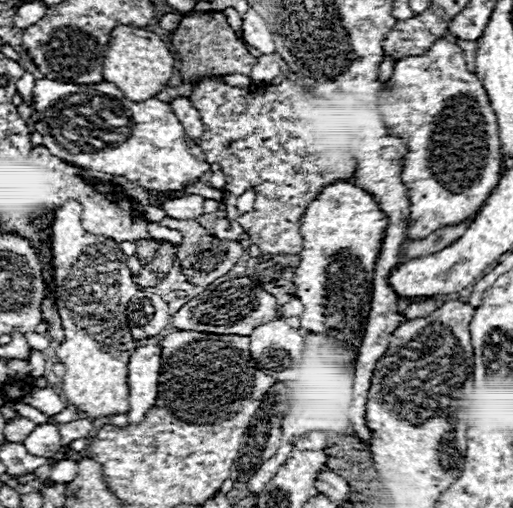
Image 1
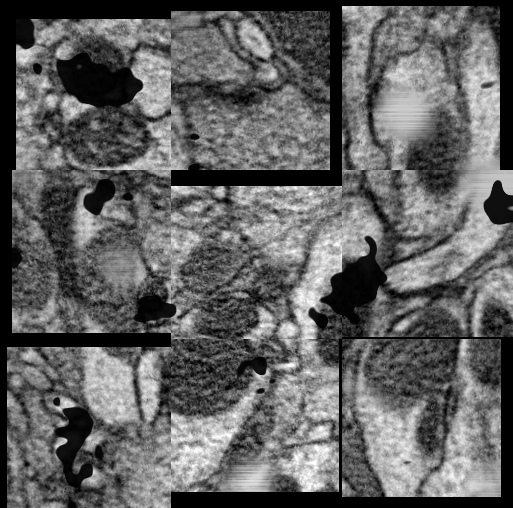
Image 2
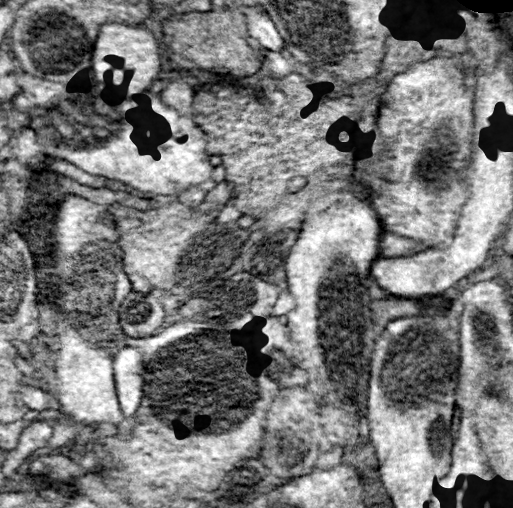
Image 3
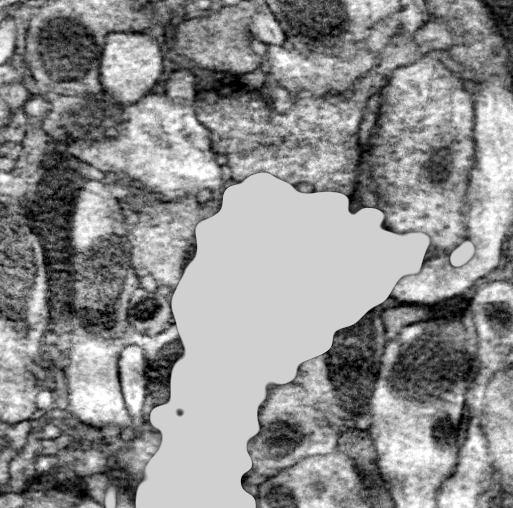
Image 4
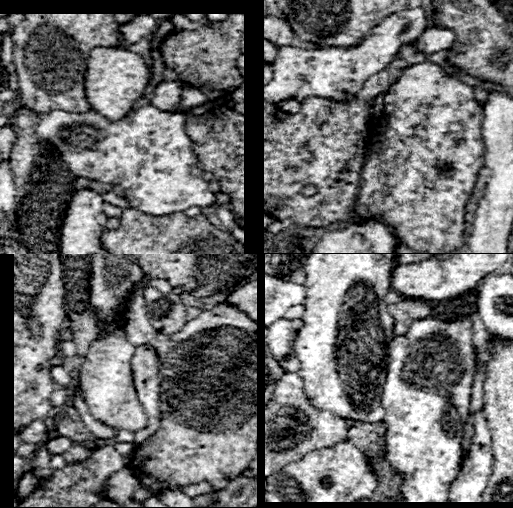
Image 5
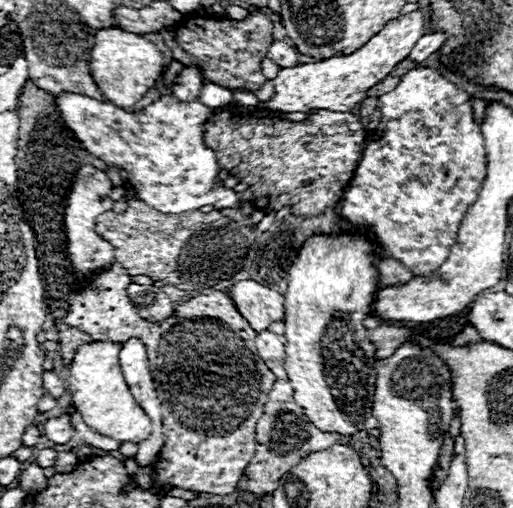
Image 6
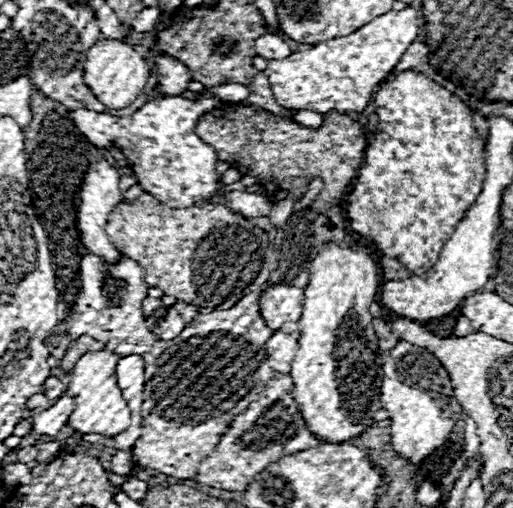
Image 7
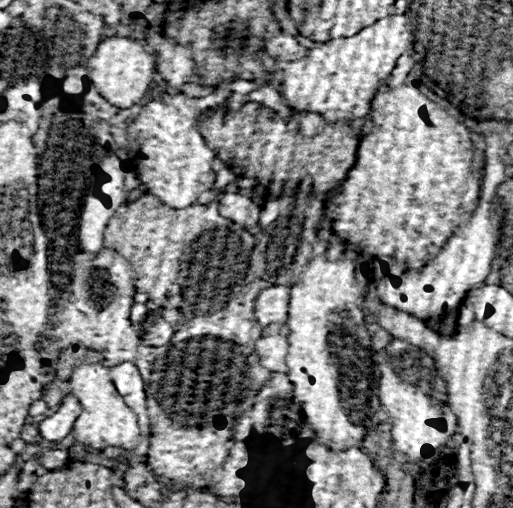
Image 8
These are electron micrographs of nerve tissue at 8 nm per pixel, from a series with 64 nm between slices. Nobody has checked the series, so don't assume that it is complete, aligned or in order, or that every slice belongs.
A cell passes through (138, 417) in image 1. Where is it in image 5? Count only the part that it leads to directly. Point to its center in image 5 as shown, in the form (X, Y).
(145, 364)

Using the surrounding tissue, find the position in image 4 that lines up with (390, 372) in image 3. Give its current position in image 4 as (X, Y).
(398, 373)

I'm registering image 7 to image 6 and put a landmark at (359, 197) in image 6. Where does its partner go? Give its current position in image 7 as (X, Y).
(365, 201)

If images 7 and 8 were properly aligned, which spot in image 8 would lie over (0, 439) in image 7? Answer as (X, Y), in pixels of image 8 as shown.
(7, 446)

